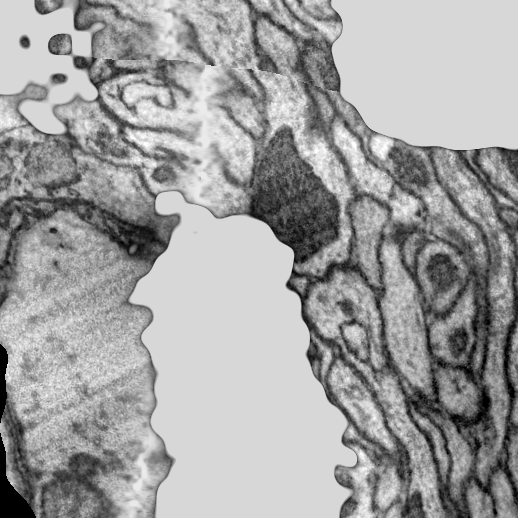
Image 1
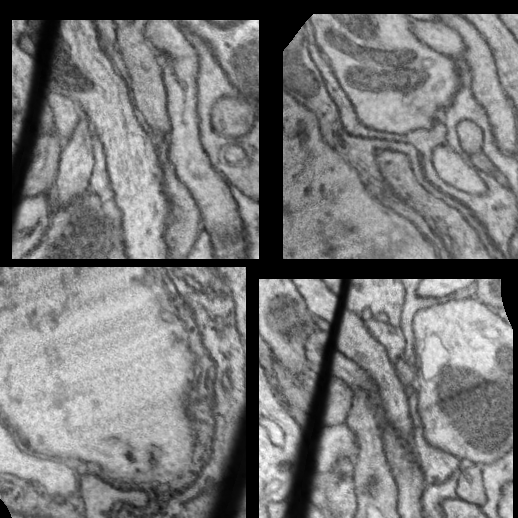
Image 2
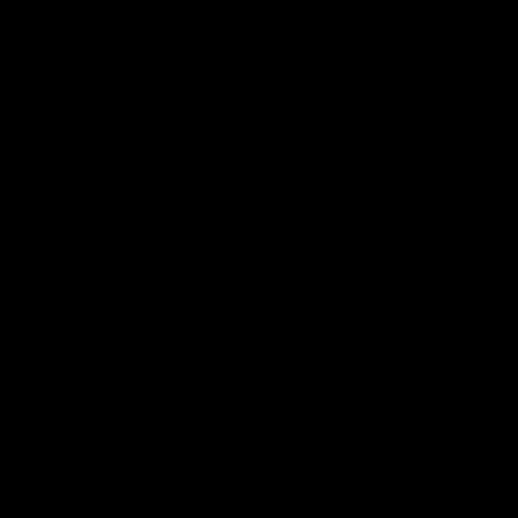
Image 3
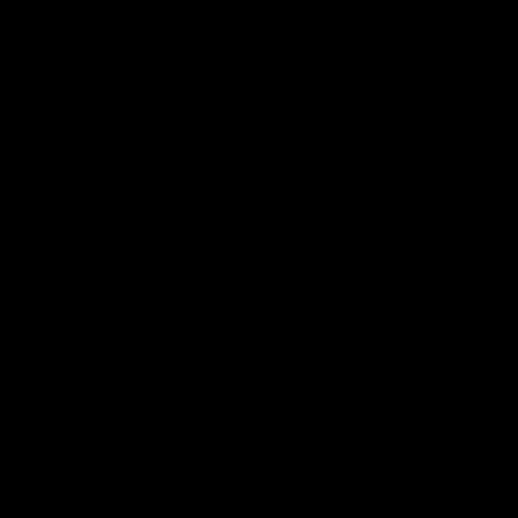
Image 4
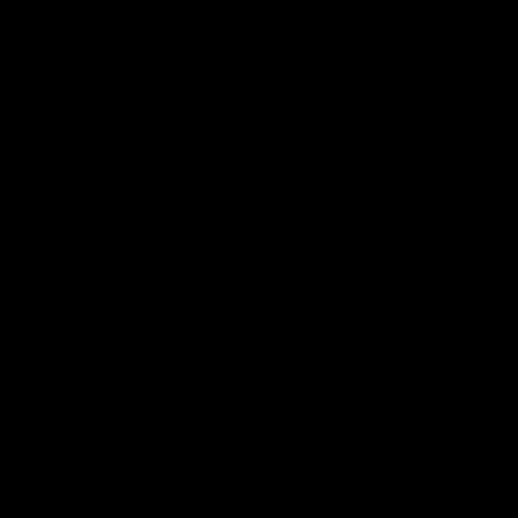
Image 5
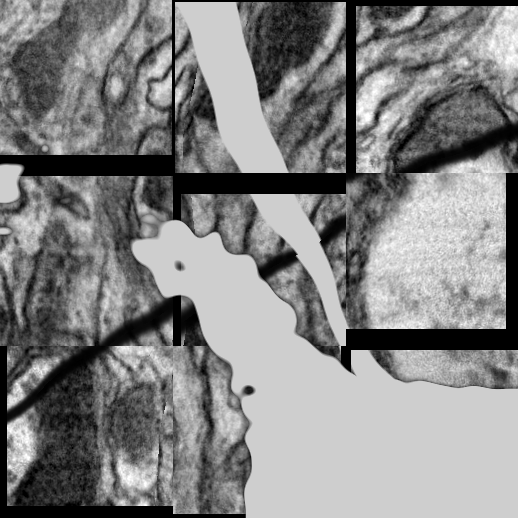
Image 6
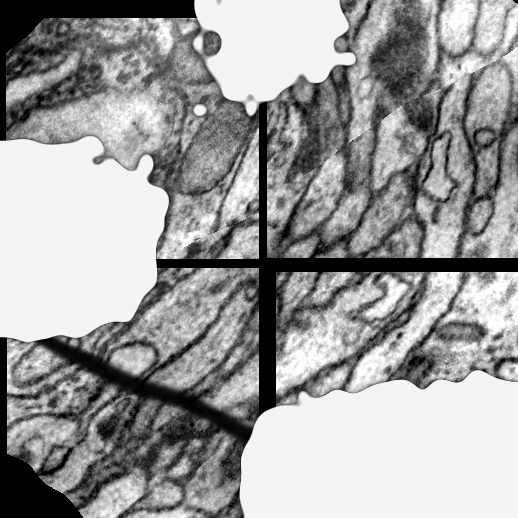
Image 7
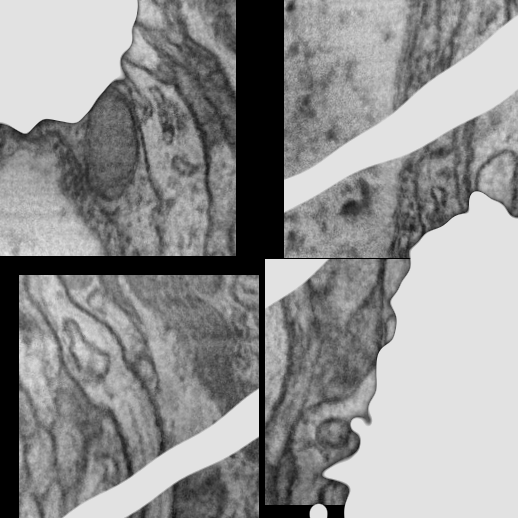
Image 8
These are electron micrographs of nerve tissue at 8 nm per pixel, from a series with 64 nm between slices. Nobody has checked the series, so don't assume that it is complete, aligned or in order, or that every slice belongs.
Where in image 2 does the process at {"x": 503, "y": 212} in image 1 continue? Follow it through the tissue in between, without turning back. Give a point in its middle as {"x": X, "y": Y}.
{"x": 407, "y": 374}

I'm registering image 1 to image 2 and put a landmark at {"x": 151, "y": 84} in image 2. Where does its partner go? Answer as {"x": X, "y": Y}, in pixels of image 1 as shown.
{"x": 300, "y": 71}

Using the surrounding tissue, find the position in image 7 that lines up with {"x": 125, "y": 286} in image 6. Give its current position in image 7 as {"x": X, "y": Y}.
{"x": 370, "y": 363}

